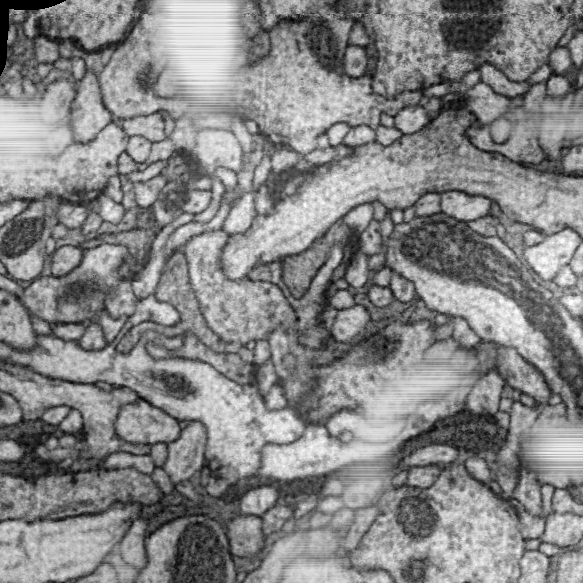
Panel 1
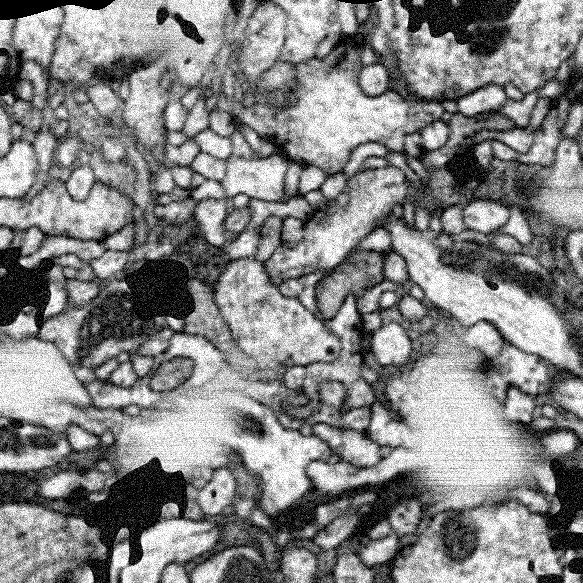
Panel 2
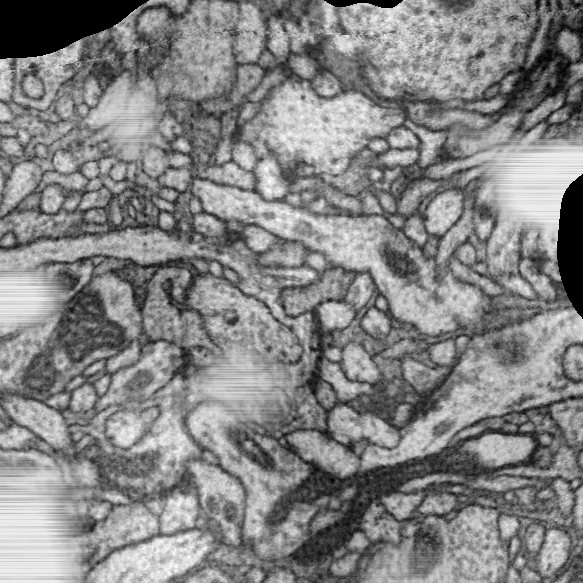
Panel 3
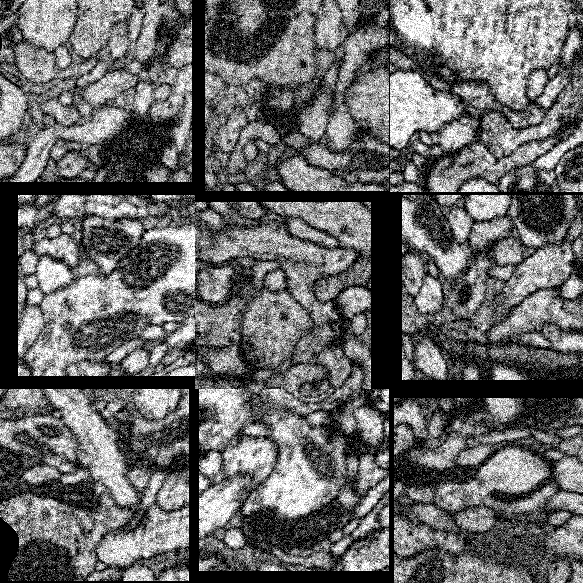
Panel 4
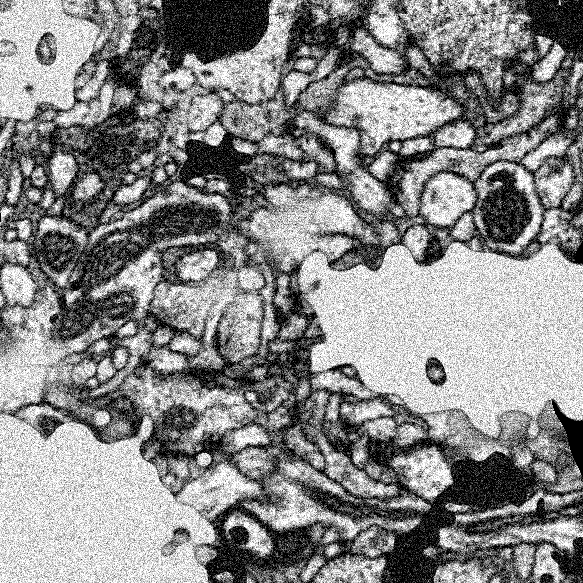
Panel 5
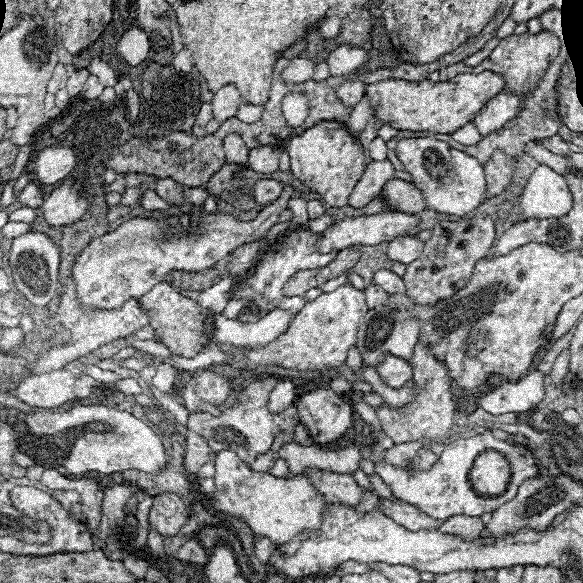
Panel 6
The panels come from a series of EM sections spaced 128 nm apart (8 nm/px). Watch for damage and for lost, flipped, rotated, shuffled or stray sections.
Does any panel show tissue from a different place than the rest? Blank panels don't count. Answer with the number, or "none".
none

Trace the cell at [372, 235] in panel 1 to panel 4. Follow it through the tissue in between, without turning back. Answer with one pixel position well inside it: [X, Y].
[412, 270]

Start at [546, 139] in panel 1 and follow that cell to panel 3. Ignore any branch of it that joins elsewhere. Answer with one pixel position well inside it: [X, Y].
[503, 251]

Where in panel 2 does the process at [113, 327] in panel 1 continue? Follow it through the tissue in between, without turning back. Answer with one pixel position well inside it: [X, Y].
[142, 365]

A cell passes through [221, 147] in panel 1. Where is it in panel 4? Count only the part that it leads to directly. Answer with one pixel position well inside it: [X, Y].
[421, 224]

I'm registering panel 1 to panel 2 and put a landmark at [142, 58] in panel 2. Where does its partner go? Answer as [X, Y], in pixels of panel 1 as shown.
[126, 30]

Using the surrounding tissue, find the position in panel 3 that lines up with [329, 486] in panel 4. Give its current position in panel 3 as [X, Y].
[318, 516]

